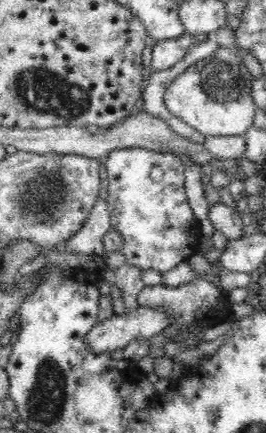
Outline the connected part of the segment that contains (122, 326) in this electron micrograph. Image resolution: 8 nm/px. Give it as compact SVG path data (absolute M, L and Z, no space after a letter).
M151 307L114 314L106 321L98 322L85 336L85 347L102 358L115 351L118 354L135 338L151 338L163 333L172 323L169 312Z

